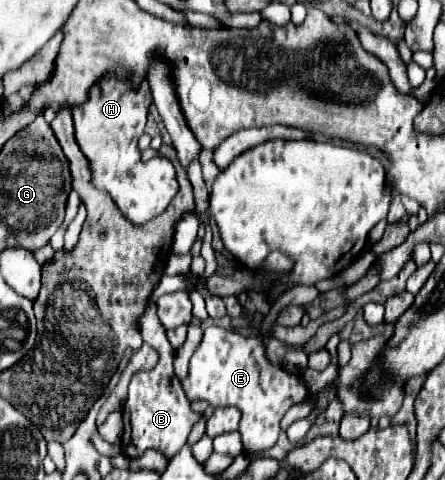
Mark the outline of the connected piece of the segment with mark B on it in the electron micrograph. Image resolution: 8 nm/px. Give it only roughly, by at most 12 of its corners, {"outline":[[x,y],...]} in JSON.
{"outline":[[157,304],[139,320],[161,358],[131,378],[123,452],[171,458],[203,414],[173,372]]}

